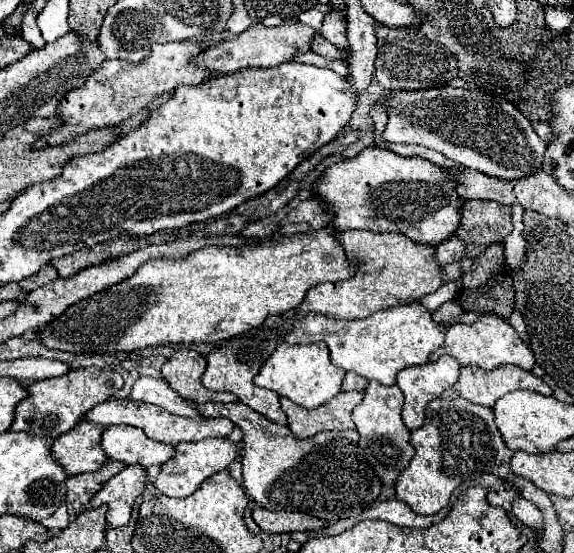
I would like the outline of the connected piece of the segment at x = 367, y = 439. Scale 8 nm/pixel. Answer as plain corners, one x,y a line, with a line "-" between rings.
370,381
370,385
364,389
362,403
356,405
352,411
352,421
356,423
356,431
360,433
360,447
364,451
364,457
374,473
380,477
384,487
394,487
396,479
408,467
414,455
414,447
410,445
410,431
400,419
402,403
404,395
396,385
384,387
378,381

